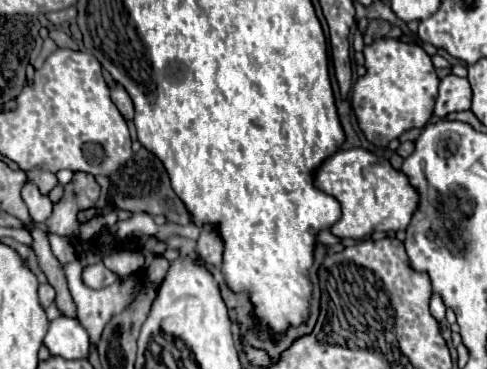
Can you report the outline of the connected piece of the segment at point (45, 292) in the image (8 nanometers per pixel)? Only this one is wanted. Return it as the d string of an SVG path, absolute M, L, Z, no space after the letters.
M49 282L41 284L41 286L39 286L39 302L41 302L41 306L47 308L53 300L55 300L55 290L53 290L53 286L49 286Z

